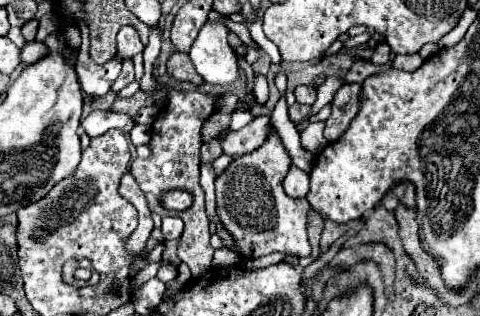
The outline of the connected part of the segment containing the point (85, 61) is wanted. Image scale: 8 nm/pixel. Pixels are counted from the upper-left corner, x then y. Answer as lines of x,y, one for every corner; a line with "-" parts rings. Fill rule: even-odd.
84,22
77,23
81,31
81,44
78,48
78,60
76,60
76,74
80,80
80,86
86,94
96,94
96,96
104,96
112,82
118,78
120,68
122,68
122,60
115,56
106,64
94,64
94,60
90,58
90,38
89,30

